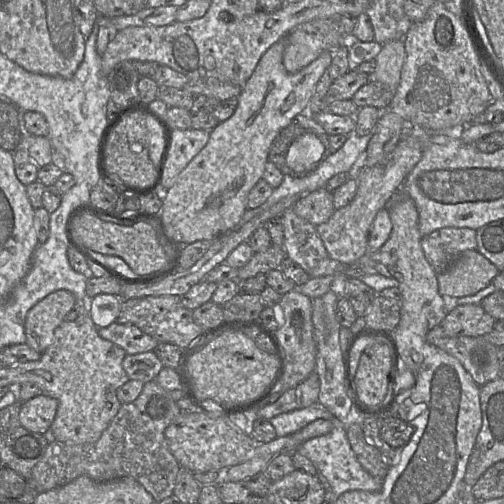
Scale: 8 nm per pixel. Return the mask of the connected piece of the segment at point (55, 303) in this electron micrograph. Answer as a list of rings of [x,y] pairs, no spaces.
[[[57,290],[37,302],[25,318],[26,344],[38,353],[44,353],[53,342],[55,329],[77,301],[70,291]]]

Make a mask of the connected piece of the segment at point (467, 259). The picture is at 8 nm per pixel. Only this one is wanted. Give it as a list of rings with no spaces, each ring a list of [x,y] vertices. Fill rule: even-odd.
[[[467,250],[460,254],[445,271],[437,274],[438,289],[443,297],[470,296],[492,284],[498,273],[498,268],[477,250]]]

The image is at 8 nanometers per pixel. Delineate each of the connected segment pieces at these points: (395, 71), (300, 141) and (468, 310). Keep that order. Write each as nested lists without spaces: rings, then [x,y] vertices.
[[[394,40],[382,45],[381,51],[375,58],[375,70],[369,74],[368,81],[379,82],[391,91],[396,91],[404,60],[403,40]]]
[[[302,134],[290,145],[286,164],[295,175],[304,176],[316,167],[324,151],[323,143],[315,134]]]
[[[466,304],[451,310],[438,326],[448,337],[480,337],[489,334],[495,323],[480,304]]]

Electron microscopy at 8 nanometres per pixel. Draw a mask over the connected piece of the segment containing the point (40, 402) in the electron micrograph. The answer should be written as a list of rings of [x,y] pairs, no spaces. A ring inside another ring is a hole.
[[[41,394],[21,404],[20,424],[27,430],[45,434],[51,427],[58,408],[56,399]]]

